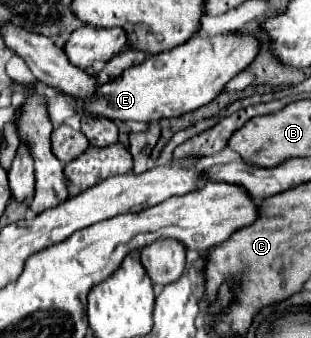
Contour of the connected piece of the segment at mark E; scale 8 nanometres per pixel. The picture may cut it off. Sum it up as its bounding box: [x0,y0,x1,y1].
[82,33,258,123]

